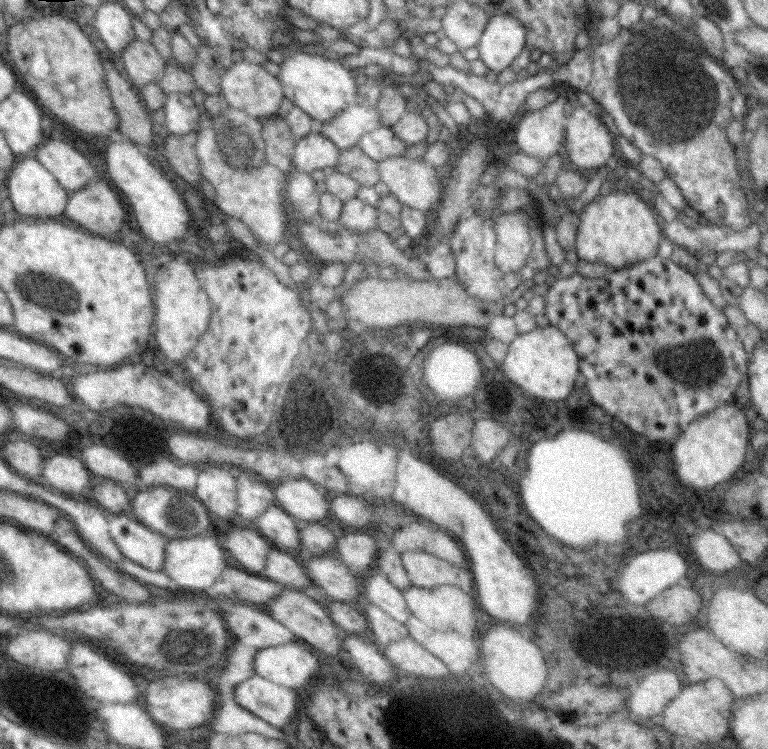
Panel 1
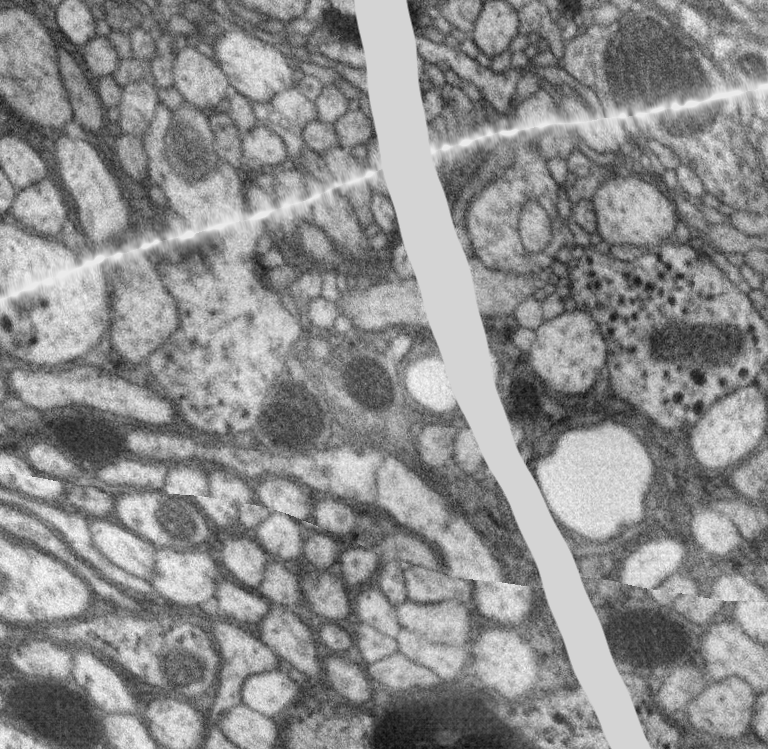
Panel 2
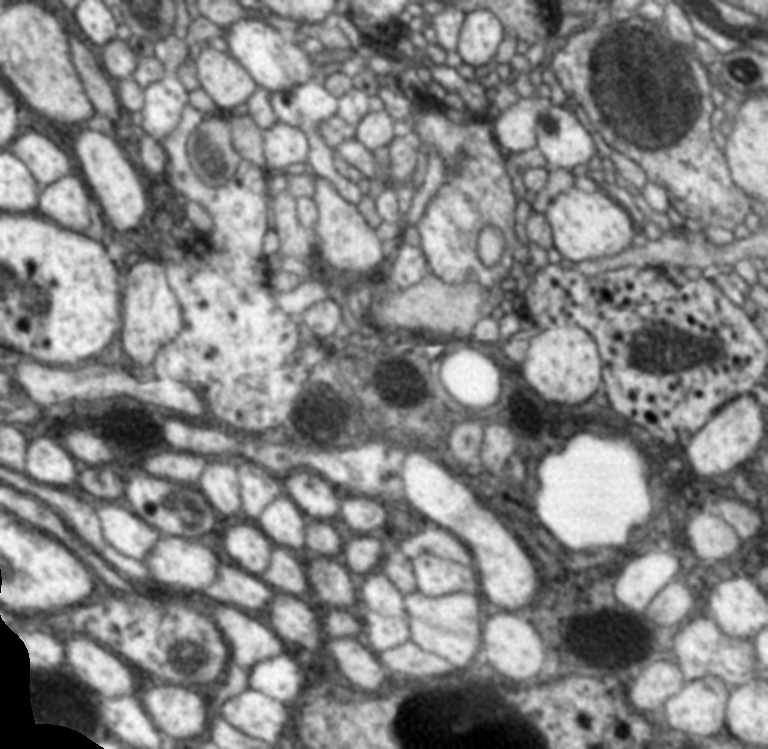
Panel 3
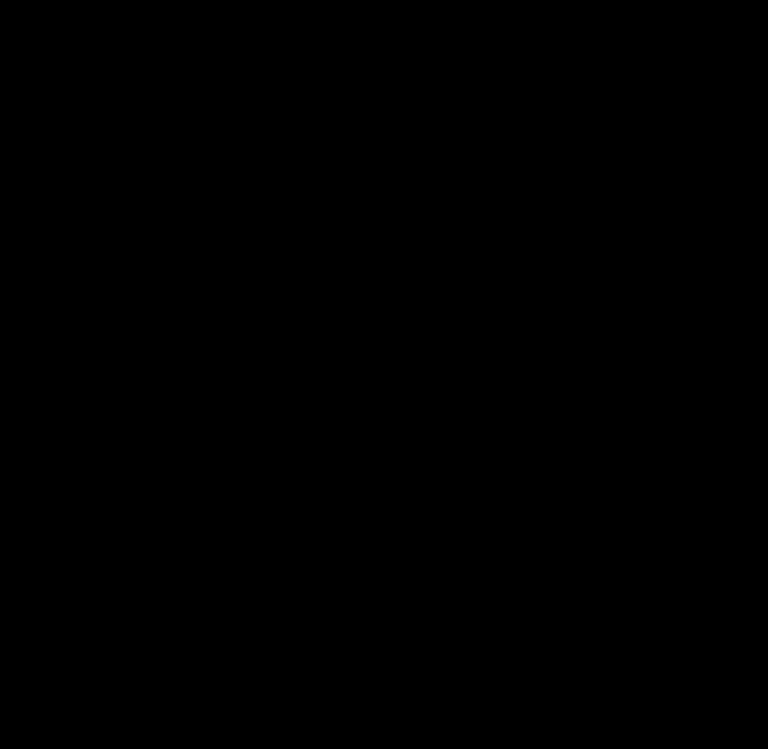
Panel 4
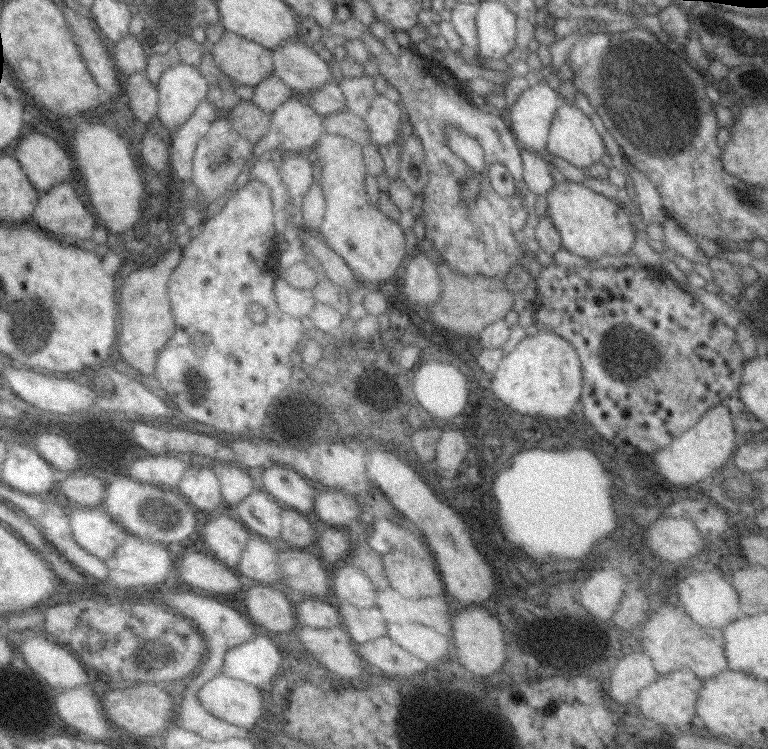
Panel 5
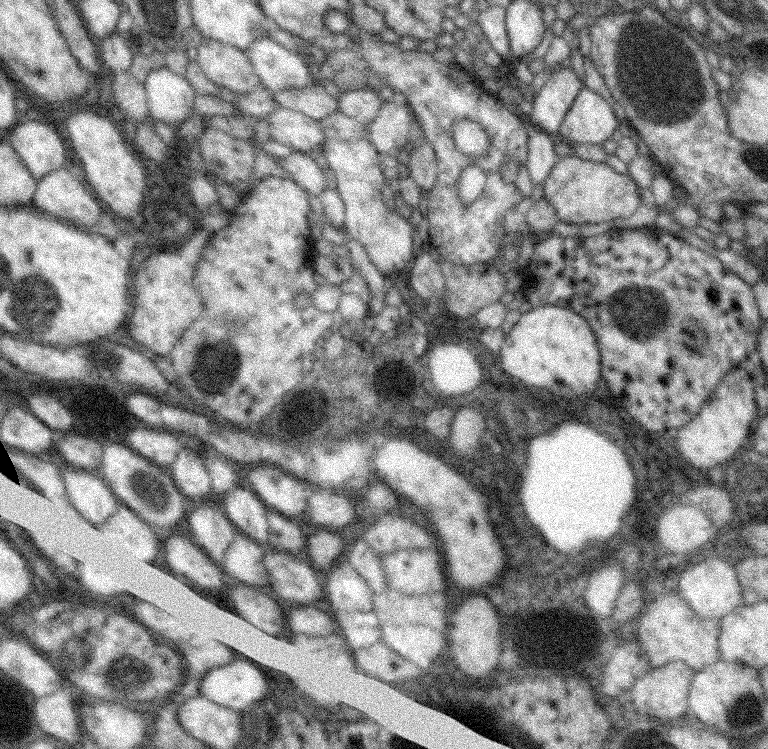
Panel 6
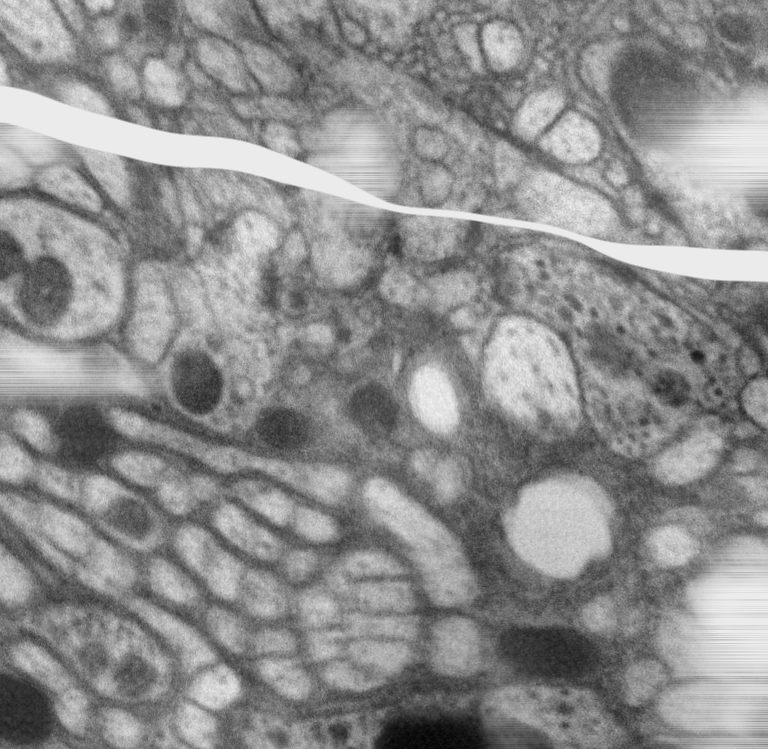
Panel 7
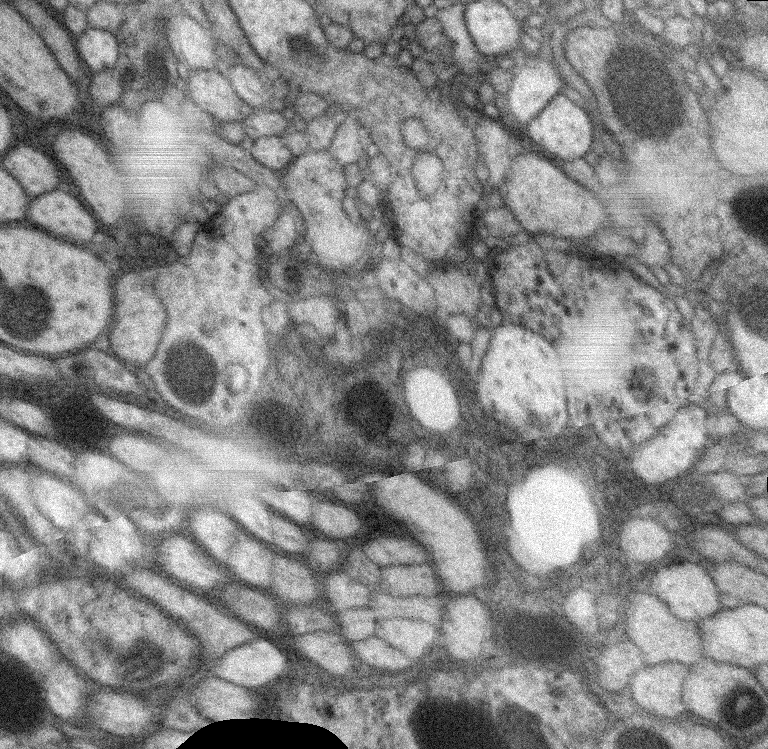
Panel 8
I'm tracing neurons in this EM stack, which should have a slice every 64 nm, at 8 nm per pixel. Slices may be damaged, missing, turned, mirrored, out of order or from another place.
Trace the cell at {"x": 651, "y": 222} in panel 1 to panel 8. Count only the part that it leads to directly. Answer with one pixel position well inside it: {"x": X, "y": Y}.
{"x": 536, "y": 192}

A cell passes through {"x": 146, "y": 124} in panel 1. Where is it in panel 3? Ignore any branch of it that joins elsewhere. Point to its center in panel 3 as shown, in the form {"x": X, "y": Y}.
{"x": 103, "y": 98}

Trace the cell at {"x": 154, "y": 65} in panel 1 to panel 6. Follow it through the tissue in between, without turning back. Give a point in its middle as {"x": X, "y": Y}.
{"x": 113, "y": 54}

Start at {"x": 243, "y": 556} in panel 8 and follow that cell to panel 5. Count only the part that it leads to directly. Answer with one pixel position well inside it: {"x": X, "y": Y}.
{"x": 258, "y": 562}

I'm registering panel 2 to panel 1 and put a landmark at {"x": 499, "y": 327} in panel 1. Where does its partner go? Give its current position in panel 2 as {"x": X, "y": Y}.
{"x": 530, "y": 312}

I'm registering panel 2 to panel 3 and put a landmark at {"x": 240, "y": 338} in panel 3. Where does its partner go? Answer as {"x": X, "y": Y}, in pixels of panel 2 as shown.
{"x": 236, "y": 334}

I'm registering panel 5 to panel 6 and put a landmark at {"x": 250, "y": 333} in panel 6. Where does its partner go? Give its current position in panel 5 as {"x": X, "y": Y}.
{"x": 214, "y": 349}

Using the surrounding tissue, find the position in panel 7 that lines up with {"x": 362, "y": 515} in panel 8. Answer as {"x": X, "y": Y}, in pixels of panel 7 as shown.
{"x": 338, "y": 521}

